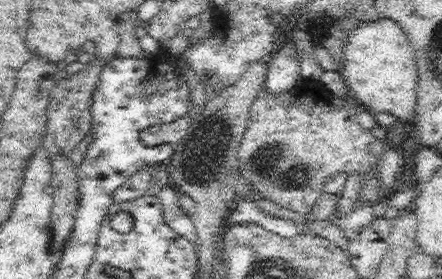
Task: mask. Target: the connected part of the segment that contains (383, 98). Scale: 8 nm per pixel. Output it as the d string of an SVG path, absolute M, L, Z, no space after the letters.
M374 19L348 31L349 39L340 71L354 101L372 114L388 112L396 116L400 123L414 123L417 116L417 88L420 84L415 50L402 27L394 20Z

